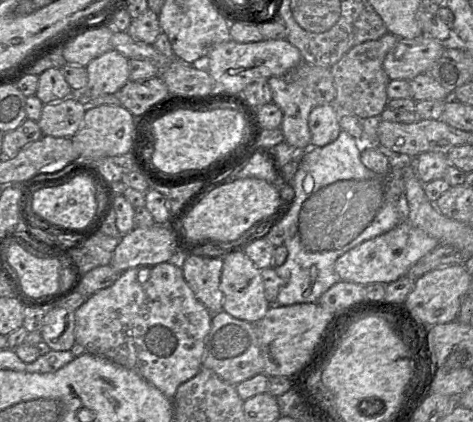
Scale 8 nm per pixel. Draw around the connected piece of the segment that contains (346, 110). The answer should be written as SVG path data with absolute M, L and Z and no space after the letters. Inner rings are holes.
M388 32L377 40L358 44L330 68L336 90L333 104L339 109L339 118L354 115L359 119L379 119L389 101L386 88L390 79L383 69L383 61L397 40Z

